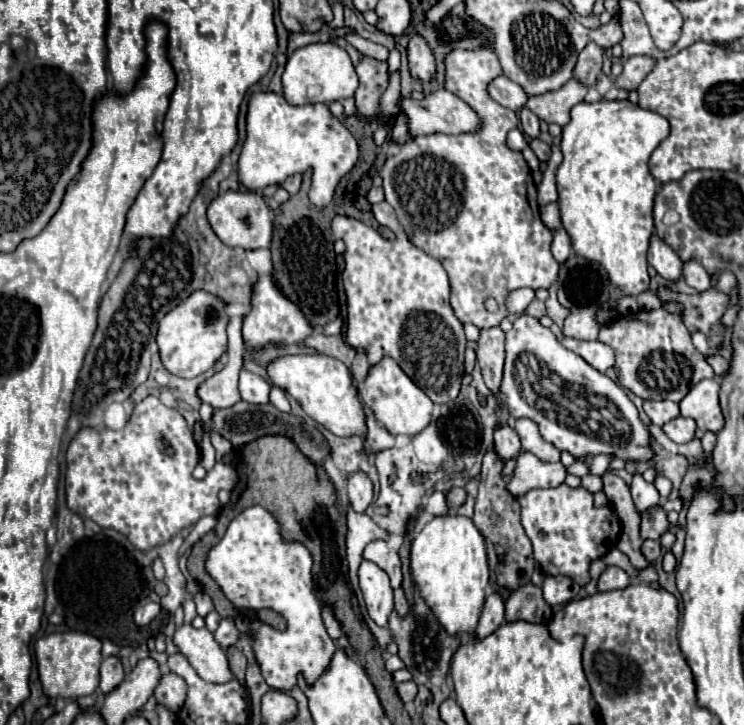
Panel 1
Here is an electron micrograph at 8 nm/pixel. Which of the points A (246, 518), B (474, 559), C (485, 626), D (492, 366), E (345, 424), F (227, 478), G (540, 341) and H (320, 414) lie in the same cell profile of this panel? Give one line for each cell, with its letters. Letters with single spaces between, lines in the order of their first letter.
A
B
C
D
E H
F
G

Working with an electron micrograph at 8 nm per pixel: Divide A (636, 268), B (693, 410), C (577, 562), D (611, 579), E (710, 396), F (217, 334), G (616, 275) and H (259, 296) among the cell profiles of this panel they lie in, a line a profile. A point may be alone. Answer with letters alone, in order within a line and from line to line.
A G
B E
C
D
F
H

